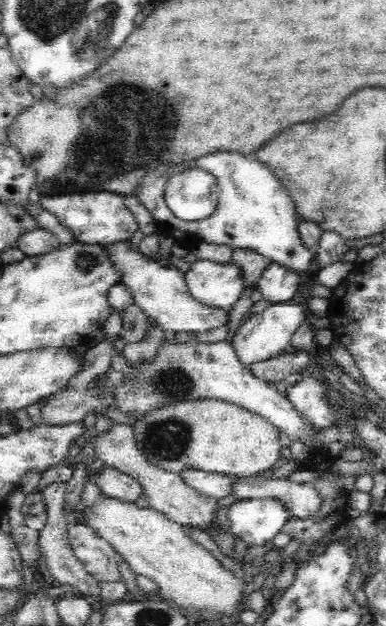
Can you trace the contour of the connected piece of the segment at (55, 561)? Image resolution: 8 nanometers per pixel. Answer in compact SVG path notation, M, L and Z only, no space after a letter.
M59 481L49 484L42 492L43 504L47 512L47 521L45 527L40 529L38 537L39 551L47 563L49 573L61 583L64 588L71 588L77 591L80 595L87 597L100 598L101 586L100 581L91 577L80 565L79 560L75 557L74 551L70 546L68 538L70 522L66 519L63 513L64 497L66 494L67 482Z

